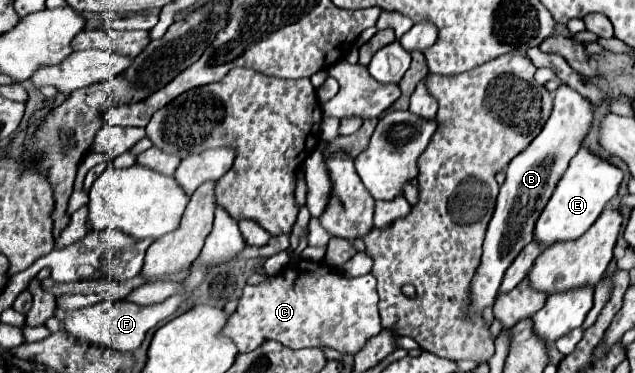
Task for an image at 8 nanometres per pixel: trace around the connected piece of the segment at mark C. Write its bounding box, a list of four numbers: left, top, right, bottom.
[223,258,381,356]

